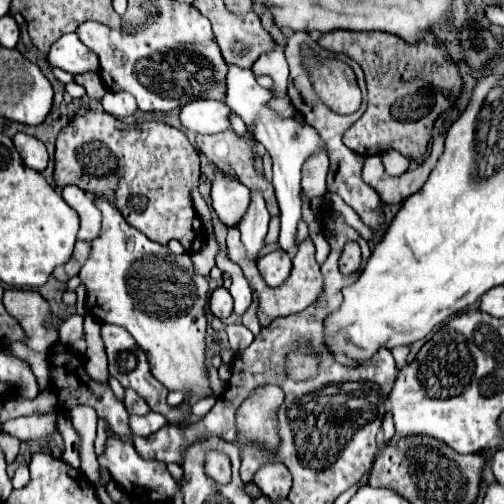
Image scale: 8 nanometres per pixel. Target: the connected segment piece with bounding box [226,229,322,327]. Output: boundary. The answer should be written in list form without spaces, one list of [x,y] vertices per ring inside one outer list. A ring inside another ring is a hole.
[[[230,229],[230,231],[228,231],[226,243],[228,243],[228,259],[234,261],[234,263],[241,267],[246,279],[250,281],[250,285],[258,291],[258,297],[260,297],[258,319],[260,319],[260,325],[262,325],[262,327],[268,327],[270,321],[276,319],[276,317],[286,317],[286,315],[304,311],[304,309],[306,309],[310,303],[314,303],[316,297],[320,295],[320,291],[322,291],[322,273],[320,273],[320,265],[318,265],[316,259],[314,259],[316,249],[314,249],[314,243],[312,243],[310,237],[304,239],[304,241],[298,245],[298,253],[296,253],[296,257],[292,259],[292,273],[290,273],[290,277],[286,279],[286,283],[284,283],[282,287],[268,287],[268,285],[264,283],[264,279],[262,279],[260,273],[258,273],[256,264],[248,260],[246,256],[244,245],[242,245],[242,241],[240,241],[240,231],[238,231],[238,229]]]

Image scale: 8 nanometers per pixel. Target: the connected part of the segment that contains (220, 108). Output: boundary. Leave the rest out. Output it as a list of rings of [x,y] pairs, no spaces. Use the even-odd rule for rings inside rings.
[[[198,99],[180,109],[180,123],[196,135],[214,135],[230,127],[230,109],[212,99]]]

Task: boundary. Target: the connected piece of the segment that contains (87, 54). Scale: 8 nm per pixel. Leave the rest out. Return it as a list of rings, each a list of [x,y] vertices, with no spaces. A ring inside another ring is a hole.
[[[76,33],[62,35],[50,49],[48,63],[52,67],[60,67],[72,75],[98,71],[98,55],[88,49]]]

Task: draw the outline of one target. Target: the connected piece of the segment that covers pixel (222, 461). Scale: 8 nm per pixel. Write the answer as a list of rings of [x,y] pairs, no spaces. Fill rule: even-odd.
[[[210,451],[210,453],[208,453],[206,471],[208,471],[208,475],[212,475],[212,479],[216,479],[218,483],[228,483],[228,479],[230,479],[230,461],[226,459],[226,455],[220,455],[220,453],[216,453],[216,451]]]

